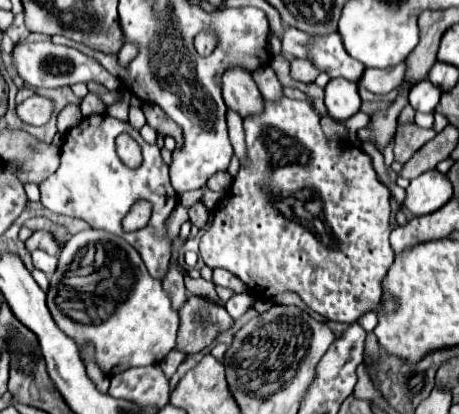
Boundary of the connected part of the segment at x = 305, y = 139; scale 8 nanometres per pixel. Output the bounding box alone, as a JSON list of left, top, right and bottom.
[200,97,394,323]

